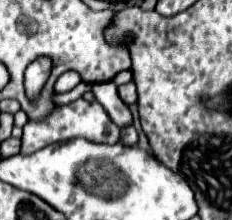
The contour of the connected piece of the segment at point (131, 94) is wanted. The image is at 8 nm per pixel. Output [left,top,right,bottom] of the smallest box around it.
[118,82,138,106]

